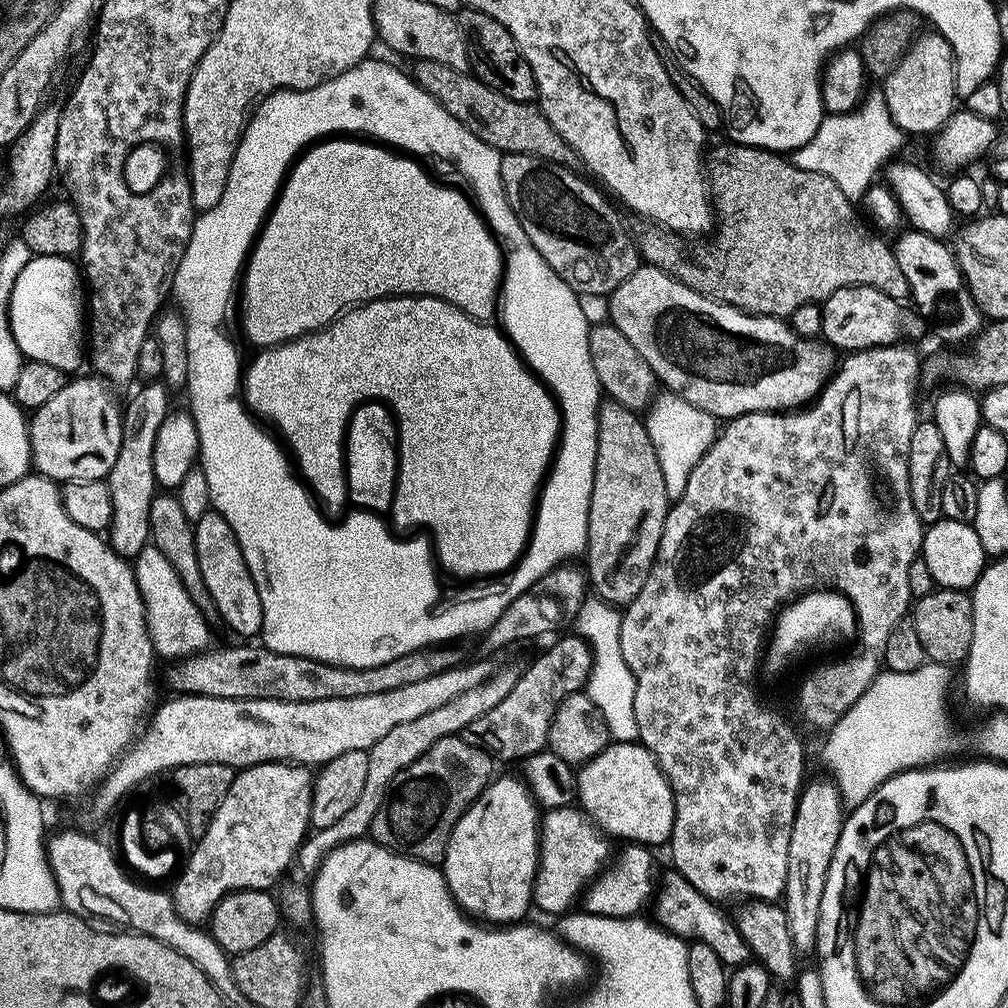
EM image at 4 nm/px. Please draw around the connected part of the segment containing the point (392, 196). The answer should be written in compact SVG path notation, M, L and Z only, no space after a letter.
M351 142L346 145L346 158L326 158L326 160L332 160L330 164L334 164L334 168L314 168L314 182L308 182L308 174L306 174L304 178L298 178L296 188L287 187L285 192L280 193L276 209L262 229L263 232L270 232L272 250L268 254L262 254L262 258L255 258L248 280L247 327L250 336L247 343L249 345L253 344L256 350L277 348L290 343L291 340L300 340L304 336L311 336L313 332L321 332L338 317L357 306L398 296L433 296L436 300L445 300L447 304L452 304L470 319L483 322L491 321L490 318L495 312L497 315L498 297L502 292L506 260L502 255L497 237L490 231L467 195L464 197L462 193L455 192L452 188L443 188L442 185L435 184L424 173L424 168L420 165L423 163L372 142Z

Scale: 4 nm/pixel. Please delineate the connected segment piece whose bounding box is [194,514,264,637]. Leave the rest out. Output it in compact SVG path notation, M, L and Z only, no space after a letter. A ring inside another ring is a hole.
M215 514L202 517L194 524L194 529L202 578L205 579L206 589L210 590L227 627L240 636L259 637L264 630L262 594L258 594L258 586L250 574L250 566L246 566L246 558L234 530L230 530L221 516Z

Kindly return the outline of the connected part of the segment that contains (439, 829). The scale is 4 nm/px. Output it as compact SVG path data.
M460 736L438 742L414 766L406 766L394 778L382 810L374 818L371 839L399 856L439 865L448 853L448 843L458 822L492 783L496 768L497 761L482 750L474 750Z

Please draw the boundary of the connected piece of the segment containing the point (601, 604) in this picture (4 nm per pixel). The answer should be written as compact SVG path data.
M599 598L587 599L577 617L576 630L592 647L593 664L586 694L602 710L608 729L617 743L635 743L638 739L637 715L634 714L634 694L637 692L633 672L622 658L620 623L623 615Z

